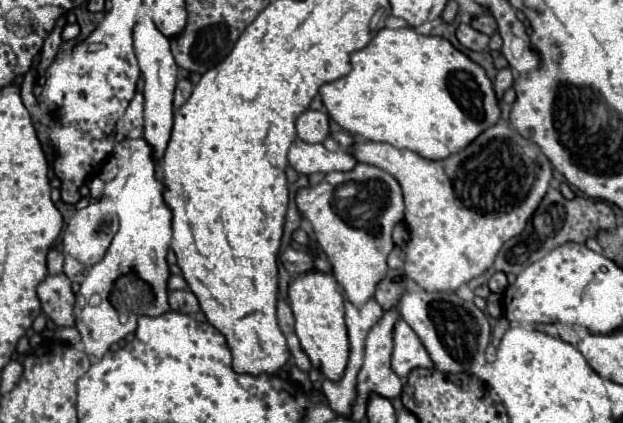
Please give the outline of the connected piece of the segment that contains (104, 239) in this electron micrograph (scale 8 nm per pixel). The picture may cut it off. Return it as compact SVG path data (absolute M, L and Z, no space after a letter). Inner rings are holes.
M101 200L101 202L93 202L87 208L79 210L73 214L73 218L69 220L65 232L63 232L63 254L65 254L65 274L69 278L73 278L79 272L89 270L93 264L97 264L105 252L111 246L113 236L119 230L119 222L117 222L117 214L113 212L113 206L109 200Z

